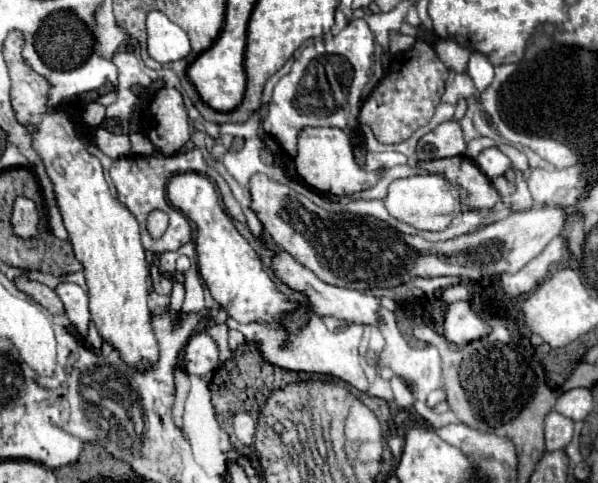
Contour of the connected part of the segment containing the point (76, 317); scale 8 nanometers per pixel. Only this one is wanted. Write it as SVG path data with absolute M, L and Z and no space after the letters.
M58 284L56 294L62 298L66 306L66 316L76 326L76 330L86 336L88 322L90 322L90 310L88 310L88 296L78 284Z

